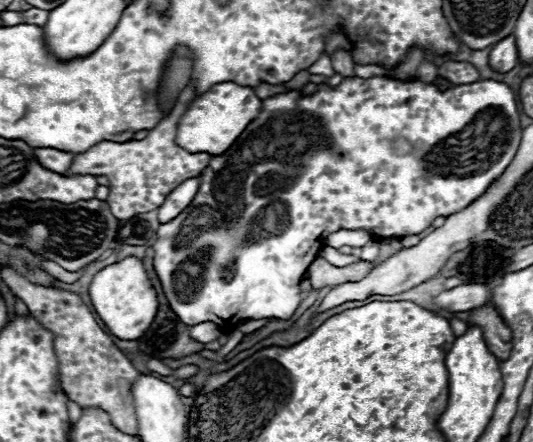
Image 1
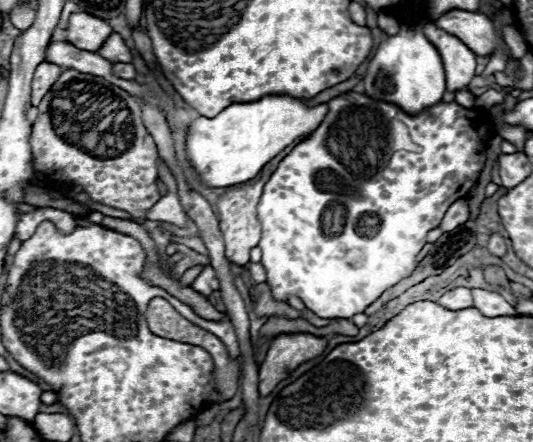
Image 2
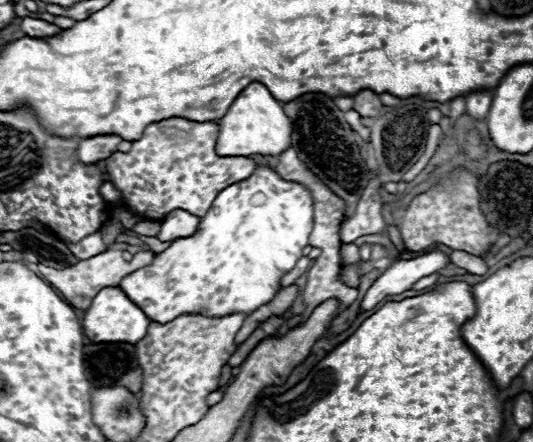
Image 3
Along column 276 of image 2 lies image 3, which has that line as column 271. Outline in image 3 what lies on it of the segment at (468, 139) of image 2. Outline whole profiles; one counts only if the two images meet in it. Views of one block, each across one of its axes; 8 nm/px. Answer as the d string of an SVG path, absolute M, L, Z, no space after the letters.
M256 166L250 178L224 188L208 214L200 220L196 234L178 238L158 254L152 264L128 274L120 288L126 296L142 308L142 312L160 324L172 322L180 314L198 316L228 316L234 312L252 314L258 306L268 304L280 290L280 280L302 258L302 250L308 246L308 236L314 228L314 200L306 186L282 180L270 166Z

